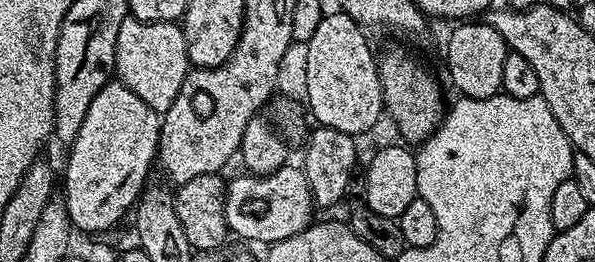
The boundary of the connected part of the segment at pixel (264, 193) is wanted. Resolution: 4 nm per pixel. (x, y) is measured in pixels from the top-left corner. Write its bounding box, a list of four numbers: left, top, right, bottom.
[225,163,315,246]

